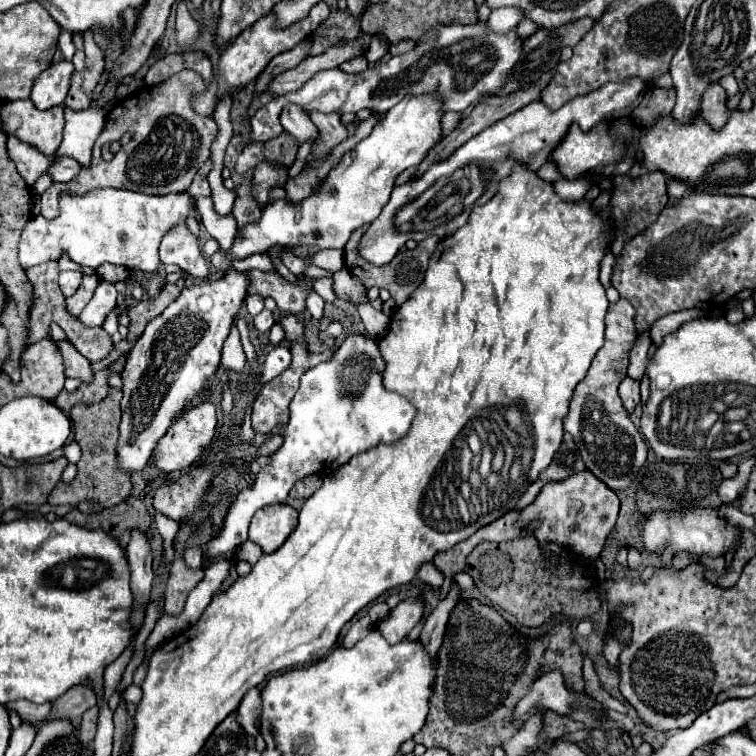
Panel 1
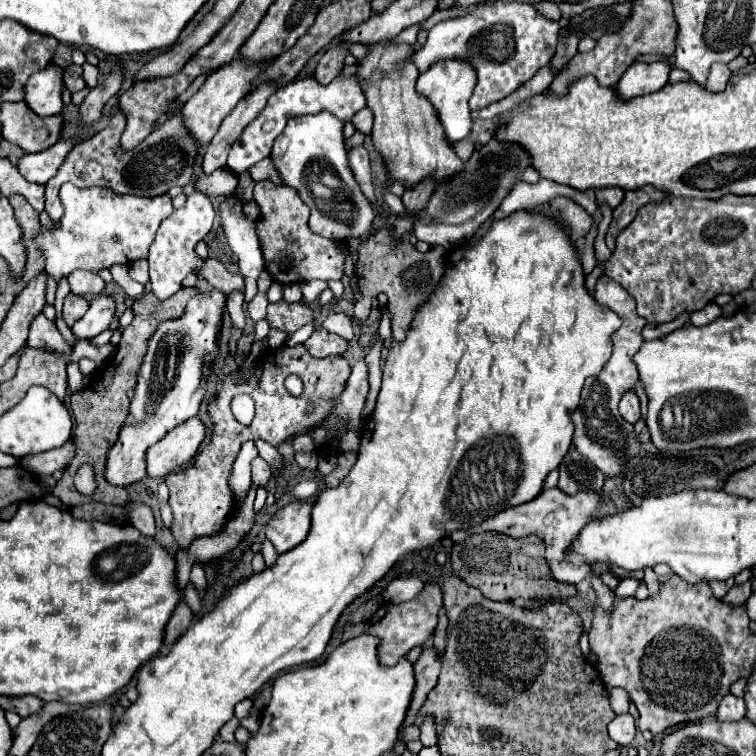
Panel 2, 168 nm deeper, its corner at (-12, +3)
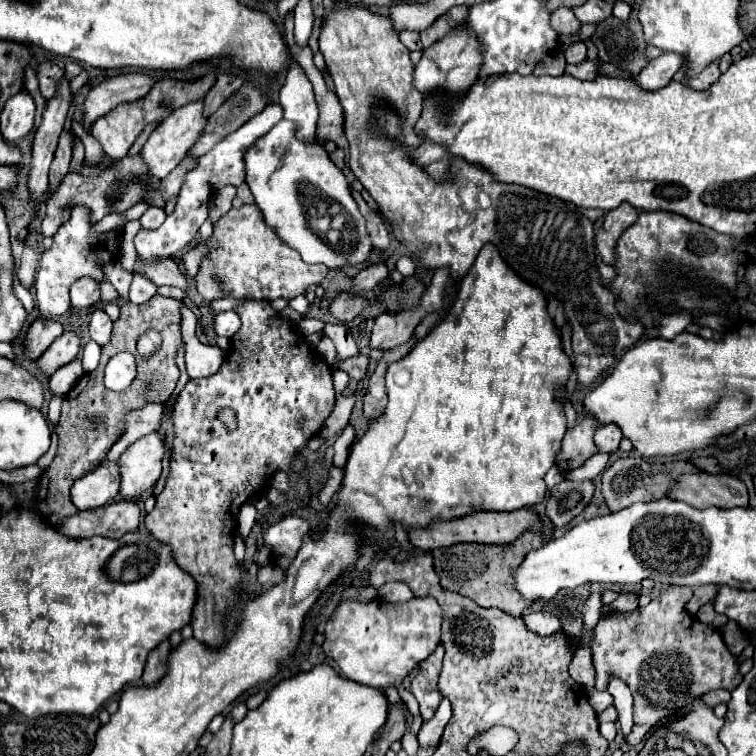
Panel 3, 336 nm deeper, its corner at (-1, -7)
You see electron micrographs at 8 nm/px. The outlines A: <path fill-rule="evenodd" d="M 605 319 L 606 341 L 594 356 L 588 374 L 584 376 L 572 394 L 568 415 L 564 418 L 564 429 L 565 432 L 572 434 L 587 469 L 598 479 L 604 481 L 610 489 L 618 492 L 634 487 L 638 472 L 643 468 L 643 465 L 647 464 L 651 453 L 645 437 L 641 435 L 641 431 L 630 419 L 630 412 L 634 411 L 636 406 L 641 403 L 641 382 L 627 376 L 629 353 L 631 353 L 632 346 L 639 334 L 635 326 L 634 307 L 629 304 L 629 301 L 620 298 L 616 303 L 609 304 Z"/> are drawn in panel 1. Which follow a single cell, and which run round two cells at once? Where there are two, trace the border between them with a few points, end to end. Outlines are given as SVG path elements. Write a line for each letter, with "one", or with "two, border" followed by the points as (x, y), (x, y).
A: two, border (626, 375), (619, 383), (618, 395), (623, 406), (629, 412)

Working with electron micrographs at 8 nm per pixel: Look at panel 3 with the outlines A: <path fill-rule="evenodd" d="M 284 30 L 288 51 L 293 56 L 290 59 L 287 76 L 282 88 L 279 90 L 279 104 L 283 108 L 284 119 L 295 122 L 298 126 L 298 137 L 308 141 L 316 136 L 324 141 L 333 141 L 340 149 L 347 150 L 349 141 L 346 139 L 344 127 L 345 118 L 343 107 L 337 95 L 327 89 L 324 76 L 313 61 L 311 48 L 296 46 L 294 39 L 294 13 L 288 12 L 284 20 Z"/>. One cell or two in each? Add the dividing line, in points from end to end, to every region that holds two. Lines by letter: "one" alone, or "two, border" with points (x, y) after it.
A: two, border (292, 58), (296, 59), (310, 81), (317, 105), (315, 128), (317, 135)

